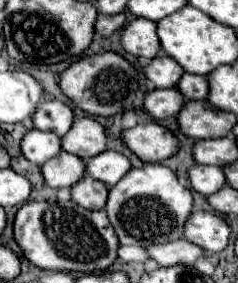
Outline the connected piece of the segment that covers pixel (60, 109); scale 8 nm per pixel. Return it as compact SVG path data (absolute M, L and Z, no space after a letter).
M59 100L41 102L37 106L37 112L33 114L33 128L37 130L49 130L57 136L63 136L73 124L73 112L67 104Z

